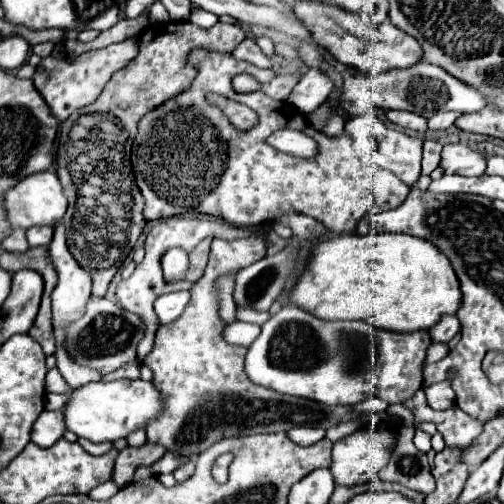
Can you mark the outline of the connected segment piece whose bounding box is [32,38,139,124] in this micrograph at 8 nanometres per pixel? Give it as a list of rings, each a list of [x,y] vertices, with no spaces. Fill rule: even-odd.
[[[129,38],[112,44],[102,50],[92,50],[86,52],[78,58],[64,58],[64,60],[54,60],[54,58],[44,58],[40,66],[36,68],[34,74],[34,86],[40,92],[40,96],[46,100],[50,106],[50,112],[56,116],[56,120],[62,124],[72,112],[94,102],[101,94],[104,86],[110,80],[111,76],[121,68],[125,67],[133,60],[139,51],[138,41],[135,38]]]

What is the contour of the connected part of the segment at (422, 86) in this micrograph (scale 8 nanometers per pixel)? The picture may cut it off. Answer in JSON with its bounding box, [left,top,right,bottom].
[384,62,486,118]

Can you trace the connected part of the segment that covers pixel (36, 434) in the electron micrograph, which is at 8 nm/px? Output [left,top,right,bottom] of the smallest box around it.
[30,410,66,446]

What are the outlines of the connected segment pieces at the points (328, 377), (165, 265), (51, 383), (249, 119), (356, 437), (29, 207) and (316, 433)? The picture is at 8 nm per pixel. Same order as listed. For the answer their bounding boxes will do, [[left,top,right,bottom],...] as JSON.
[[246,306,430,406],[162,248,188,282],[46,368,72,394],[224,100,258,130],[330,426,398,486],[4,170,68,228],[288,426,326,446]]

